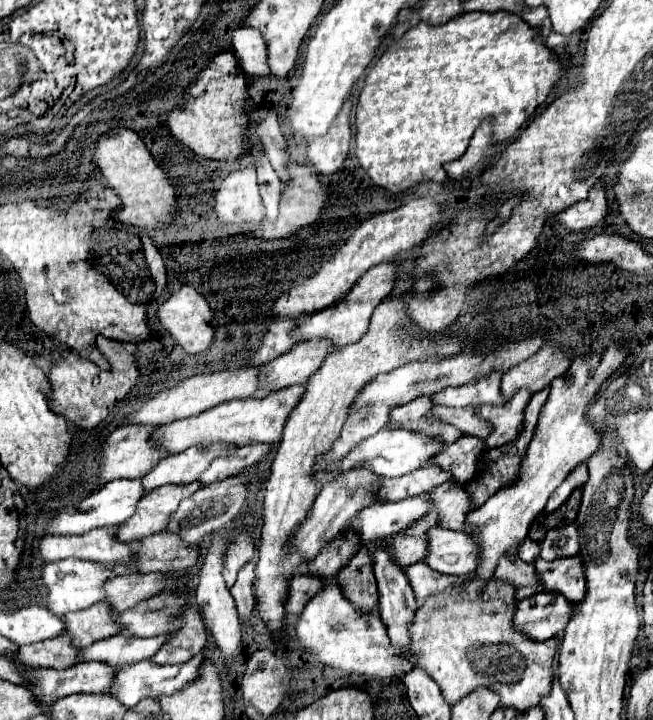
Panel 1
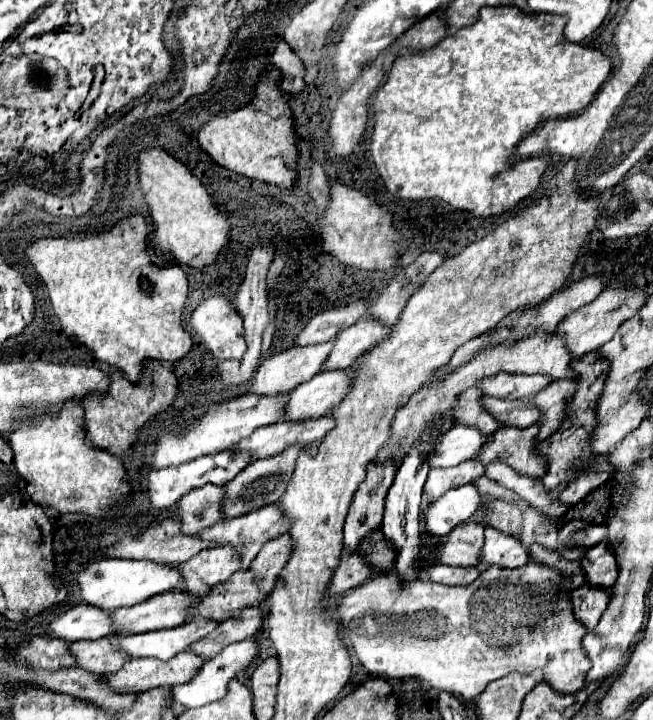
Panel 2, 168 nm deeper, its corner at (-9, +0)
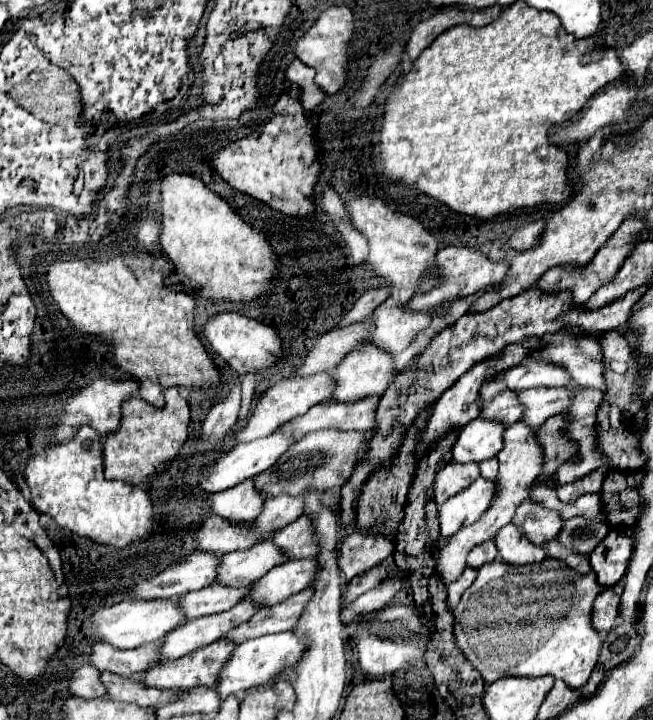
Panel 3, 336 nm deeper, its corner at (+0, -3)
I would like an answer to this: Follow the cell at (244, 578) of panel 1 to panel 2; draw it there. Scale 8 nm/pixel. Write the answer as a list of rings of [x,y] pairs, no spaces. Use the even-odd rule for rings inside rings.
[[[285,533],[263,545],[259,555],[253,559],[251,571],[255,573],[255,581],[263,593],[273,589],[273,581],[279,575],[279,569],[283,569],[287,553],[291,553],[291,537]]]

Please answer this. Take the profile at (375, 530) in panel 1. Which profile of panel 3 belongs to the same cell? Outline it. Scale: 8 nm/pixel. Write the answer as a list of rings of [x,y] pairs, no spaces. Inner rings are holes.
[[[478,478],[466,490],[452,496],[446,504],[438,508],[440,512],[440,532],[442,536],[452,536],[460,528],[474,524],[490,508],[496,496],[498,482]]]

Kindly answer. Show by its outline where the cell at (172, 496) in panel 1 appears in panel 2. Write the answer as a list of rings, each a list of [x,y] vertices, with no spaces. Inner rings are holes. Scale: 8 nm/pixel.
[[[203,485],[185,493],[177,501],[177,519],[181,523],[181,533],[195,535],[205,527],[221,521],[219,501],[223,499],[223,489],[217,485]]]

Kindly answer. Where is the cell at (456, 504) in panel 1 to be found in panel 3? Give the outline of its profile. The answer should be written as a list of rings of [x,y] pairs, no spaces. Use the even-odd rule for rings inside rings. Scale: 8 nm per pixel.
[[[528,500],[522,502],[516,508],[516,516],[514,516],[514,524],[518,524],[526,538],[536,544],[542,546],[544,542],[556,538],[564,526],[564,520],[560,518],[558,512],[548,510],[540,504],[530,504]]]

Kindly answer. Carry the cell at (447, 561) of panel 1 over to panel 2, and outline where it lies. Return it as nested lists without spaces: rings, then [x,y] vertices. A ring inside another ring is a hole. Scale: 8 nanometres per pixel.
[[[485,527],[485,543],[477,563],[481,571],[493,565],[499,565],[501,569],[513,569],[525,565],[527,561],[529,553],[521,541],[515,541],[513,537],[507,537],[491,527]]]

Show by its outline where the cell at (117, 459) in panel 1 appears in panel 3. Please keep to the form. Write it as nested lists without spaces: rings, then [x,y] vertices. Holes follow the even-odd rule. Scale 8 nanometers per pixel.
[[[318,372],[314,376],[306,376],[306,378],[282,378],[280,382],[276,382],[258,402],[256,402],[256,408],[254,412],[248,416],[248,422],[244,428],[240,428],[234,438],[238,442],[250,442],[250,440],[256,440],[256,438],[264,438],[272,432],[276,432],[276,428],[284,426],[286,422],[302,416],[304,412],[308,412],[312,406],[316,404],[322,404],[326,402],[332,392],[336,388],[336,382],[334,382],[334,376],[330,372]]]

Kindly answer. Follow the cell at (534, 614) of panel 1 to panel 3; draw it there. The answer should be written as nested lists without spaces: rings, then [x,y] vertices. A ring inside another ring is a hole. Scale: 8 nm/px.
[[[622,582],[604,588],[598,594],[594,602],[594,616],[592,616],[592,624],[598,632],[608,632],[616,626],[620,616],[620,596],[622,596]]]

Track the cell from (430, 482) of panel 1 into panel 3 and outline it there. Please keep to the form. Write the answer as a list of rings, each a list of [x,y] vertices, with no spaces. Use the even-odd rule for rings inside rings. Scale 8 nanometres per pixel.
[[[450,462],[442,472],[438,472],[436,484],[434,484],[434,498],[436,504],[444,504],[448,498],[456,496],[464,488],[468,488],[476,478],[480,476],[478,464],[458,464]]]

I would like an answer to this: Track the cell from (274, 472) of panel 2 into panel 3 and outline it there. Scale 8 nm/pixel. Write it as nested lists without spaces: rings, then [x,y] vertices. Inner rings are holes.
[[[318,430],[306,434],[300,442],[294,444],[280,460],[264,472],[262,476],[256,476],[256,488],[266,496],[274,498],[278,494],[304,494],[306,490],[332,490],[340,488],[348,482],[358,462],[368,452],[368,442],[374,436],[374,430]]]

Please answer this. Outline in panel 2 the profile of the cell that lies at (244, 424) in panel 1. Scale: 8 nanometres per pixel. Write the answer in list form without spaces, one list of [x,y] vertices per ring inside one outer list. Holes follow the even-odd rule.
[[[347,369],[321,371],[313,379],[301,383],[287,393],[283,417],[287,421],[303,423],[307,419],[321,417],[331,405],[339,403],[339,397],[347,391]]]

